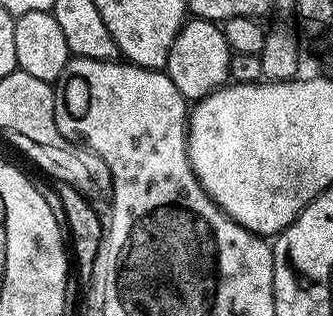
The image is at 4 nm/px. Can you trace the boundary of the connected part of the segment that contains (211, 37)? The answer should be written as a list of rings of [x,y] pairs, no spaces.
[[[190,17],[181,27],[171,48],[167,73],[186,100],[200,100],[220,90],[230,81],[229,65],[233,56],[234,53],[225,39],[225,31],[218,23],[208,22],[205,18]]]

